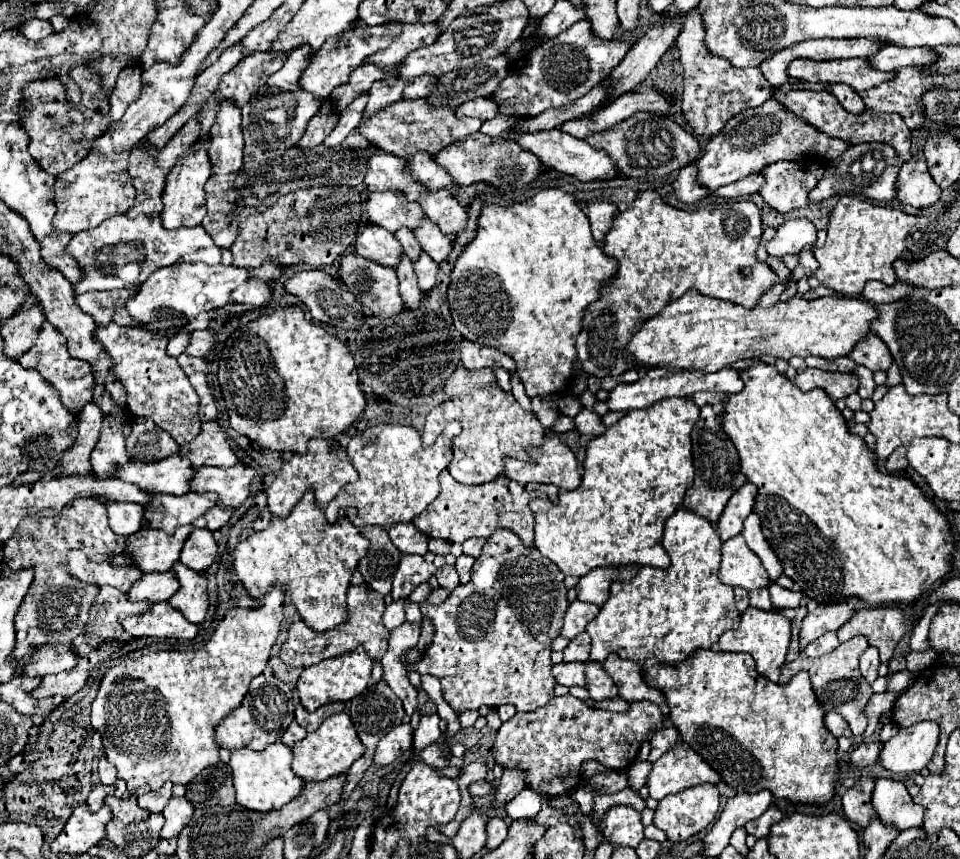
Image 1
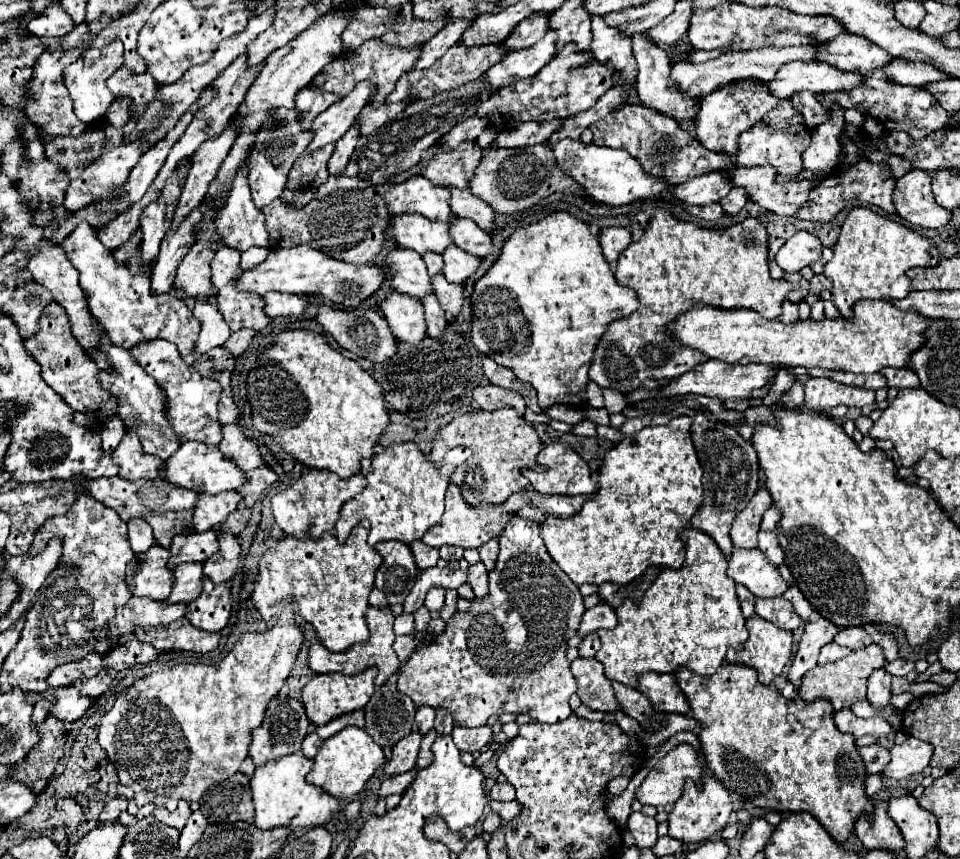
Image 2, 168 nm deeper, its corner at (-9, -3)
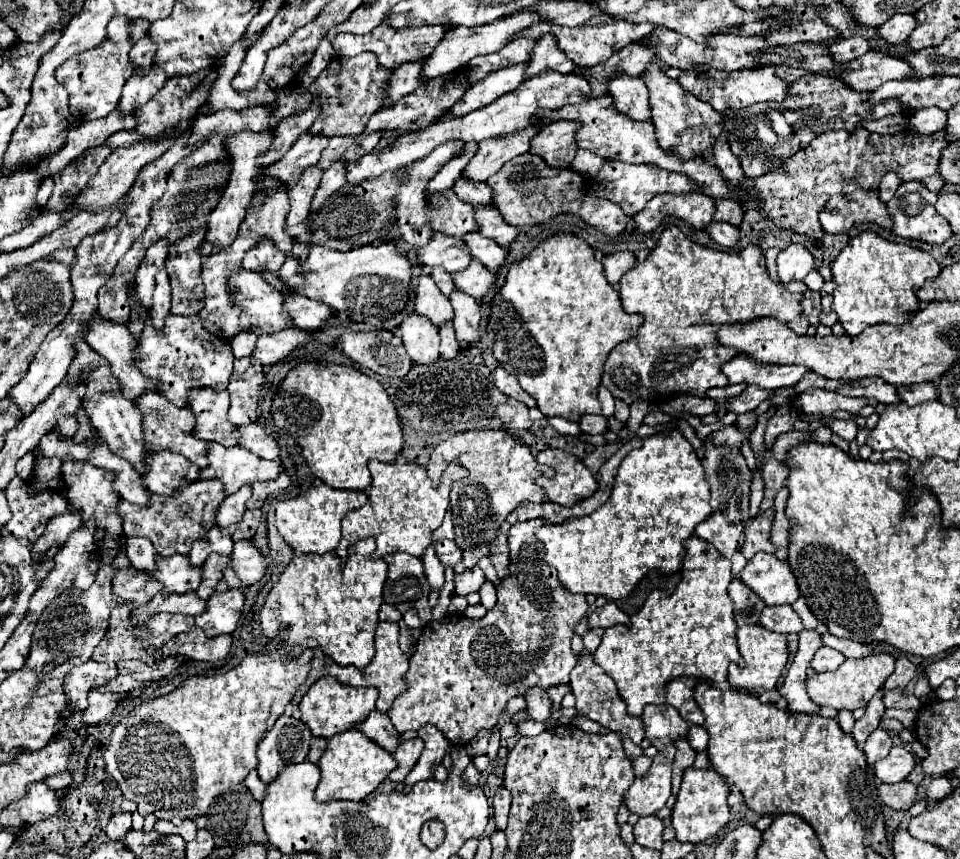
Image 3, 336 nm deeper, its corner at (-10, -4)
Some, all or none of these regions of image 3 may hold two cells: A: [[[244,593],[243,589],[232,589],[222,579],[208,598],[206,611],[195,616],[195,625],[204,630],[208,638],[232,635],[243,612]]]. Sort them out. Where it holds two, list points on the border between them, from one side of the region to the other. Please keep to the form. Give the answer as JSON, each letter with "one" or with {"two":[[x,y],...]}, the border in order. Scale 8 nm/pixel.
{"A":"one"}

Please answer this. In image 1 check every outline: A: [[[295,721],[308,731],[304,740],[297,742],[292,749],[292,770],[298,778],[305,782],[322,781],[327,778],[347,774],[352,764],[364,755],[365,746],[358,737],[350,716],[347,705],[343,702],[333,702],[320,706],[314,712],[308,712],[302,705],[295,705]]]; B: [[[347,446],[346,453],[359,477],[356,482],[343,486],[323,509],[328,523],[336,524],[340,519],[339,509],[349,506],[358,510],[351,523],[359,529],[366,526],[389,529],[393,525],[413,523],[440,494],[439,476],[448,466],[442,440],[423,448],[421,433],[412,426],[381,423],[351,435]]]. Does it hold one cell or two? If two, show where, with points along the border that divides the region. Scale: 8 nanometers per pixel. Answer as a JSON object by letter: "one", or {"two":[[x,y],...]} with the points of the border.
{"A":{"two":[[346,711],[330,715],[314,731],[309,733]]},"B":"one"}

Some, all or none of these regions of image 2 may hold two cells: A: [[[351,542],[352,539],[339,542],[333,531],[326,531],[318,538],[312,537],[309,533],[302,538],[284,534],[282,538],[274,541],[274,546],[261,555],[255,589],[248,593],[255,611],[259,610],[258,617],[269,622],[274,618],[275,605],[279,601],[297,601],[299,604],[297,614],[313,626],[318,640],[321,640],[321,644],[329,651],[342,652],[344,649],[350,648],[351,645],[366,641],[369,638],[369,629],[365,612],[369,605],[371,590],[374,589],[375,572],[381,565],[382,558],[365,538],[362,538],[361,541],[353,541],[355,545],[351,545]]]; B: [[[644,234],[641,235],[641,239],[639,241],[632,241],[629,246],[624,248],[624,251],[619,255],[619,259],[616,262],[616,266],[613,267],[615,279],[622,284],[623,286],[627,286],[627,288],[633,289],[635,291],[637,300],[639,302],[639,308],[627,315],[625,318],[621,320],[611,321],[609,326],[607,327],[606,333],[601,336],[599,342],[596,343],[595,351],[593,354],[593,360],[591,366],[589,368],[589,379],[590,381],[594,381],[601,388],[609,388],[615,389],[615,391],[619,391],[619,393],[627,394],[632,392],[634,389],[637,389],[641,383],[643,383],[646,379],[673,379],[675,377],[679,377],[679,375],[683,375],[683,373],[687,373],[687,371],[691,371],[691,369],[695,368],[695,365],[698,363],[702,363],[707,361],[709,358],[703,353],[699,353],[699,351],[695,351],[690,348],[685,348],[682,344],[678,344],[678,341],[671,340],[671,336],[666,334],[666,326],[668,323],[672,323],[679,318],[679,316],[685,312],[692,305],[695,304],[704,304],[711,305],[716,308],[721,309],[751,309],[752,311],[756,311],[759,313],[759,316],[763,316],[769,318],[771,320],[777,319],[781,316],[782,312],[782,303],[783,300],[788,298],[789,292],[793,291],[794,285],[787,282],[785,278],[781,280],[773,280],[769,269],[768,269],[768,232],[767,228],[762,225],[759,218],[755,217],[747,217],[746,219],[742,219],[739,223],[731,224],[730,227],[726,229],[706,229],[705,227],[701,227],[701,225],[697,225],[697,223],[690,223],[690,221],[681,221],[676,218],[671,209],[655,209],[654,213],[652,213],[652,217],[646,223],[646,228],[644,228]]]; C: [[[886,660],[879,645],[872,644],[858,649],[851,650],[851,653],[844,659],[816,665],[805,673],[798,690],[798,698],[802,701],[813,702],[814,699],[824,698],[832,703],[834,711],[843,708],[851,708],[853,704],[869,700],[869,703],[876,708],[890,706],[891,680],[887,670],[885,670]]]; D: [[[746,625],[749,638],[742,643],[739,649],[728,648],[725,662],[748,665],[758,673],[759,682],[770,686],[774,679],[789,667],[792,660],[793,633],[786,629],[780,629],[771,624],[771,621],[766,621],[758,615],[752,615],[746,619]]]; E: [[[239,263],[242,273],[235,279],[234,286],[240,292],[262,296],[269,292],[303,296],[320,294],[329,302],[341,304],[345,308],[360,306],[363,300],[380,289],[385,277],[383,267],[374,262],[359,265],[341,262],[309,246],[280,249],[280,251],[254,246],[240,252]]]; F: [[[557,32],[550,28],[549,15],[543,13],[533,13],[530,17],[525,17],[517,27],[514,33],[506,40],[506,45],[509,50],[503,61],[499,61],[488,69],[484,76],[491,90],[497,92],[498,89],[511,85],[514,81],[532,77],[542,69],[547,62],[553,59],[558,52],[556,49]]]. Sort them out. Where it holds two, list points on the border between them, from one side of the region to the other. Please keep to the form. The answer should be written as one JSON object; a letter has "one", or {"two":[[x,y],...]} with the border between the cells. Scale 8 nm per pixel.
{"A":"one","B":"one","C":{"two":[[883,666],[877,668],[867,678],[866,699]]},"D":"one","E":{"two":[[271,250],[261,262],[252,268],[242,271]]},"F":{"two":[[549,27],[542,37],[529,47],[509,51]]}}

